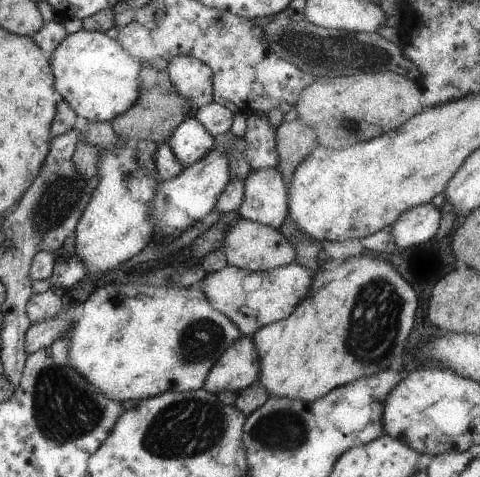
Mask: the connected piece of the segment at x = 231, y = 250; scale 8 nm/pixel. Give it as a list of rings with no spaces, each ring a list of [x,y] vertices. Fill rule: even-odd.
[[[240,217],[224,232],[224,240],[219,248],[226,254],[228,265],[248,271],[269,271],[294,263],[296,251],[279,229]]]

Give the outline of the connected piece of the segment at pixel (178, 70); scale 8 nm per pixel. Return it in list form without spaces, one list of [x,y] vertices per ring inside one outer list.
[[[174,56],[166,70],[172,84],[190,104],[193,112],[214,103],[213,74],[207,64],[194,56]]]

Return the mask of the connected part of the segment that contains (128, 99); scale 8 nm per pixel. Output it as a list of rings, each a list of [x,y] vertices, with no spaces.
[[[79,30],[69,34],[62,40],[62,44],[54,50],[49,57],[50,66],[54,75],[54,88],[63,100],[72,107],[78,116],[87,118],[89,122],[111,122],[118,115],[130,110],[138,96],[140,96],[140,72],[142,72],[142,60],[132,56],[116,39],[112,39],[106,33]]]

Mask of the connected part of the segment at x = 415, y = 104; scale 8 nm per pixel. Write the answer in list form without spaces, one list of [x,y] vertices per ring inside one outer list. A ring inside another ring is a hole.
[[[396,72],[362,73],[341,77],[317,78],[300,92],[296,105],[297,118],[314,128],[318,142],[326,148],[342,150],[348,146],[387,132],[398,130],[412,116],[424,109],[420,83]]]

